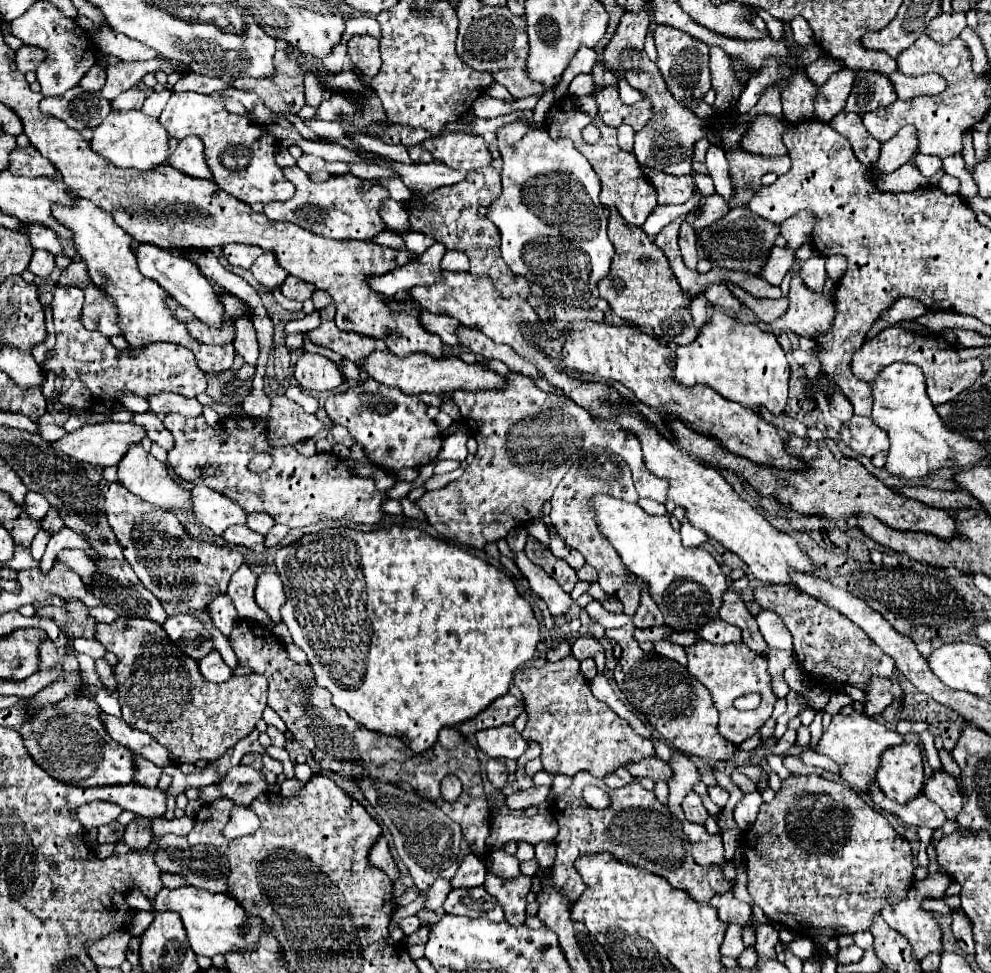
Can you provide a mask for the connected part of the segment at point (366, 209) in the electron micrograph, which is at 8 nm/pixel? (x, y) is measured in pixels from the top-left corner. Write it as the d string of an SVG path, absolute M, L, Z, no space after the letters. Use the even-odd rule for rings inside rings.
M300 167L284 169L284 175L288 181L292 181L296 185L296 195L284 203L264 205L264 213L268 215L268 219L290 221L316 235L330 237L330 239L372 241L382 231L386 231L382 217L378 217L378 209L382 207L382 201L390 197L390 193L384 185L374 183L368 191L360 191L360 185L364 183L364 179L360 179L352 173L332 175L326 183L314 183L308 177L308 173L304 173Z

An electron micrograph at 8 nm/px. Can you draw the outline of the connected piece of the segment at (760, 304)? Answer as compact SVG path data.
M730 287L730 291L750 309L754 311L754 315L762 321L762 323L772 323L774 319L778 319L784 311L786 311L786 301L782 299L756 299L756 297L750 297L746 291L742 291L740 287Z

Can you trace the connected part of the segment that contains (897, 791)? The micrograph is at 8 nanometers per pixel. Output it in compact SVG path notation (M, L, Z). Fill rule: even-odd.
M918 743L888 747L880 755L876 783L880 791L898 803L908 803L924 787L922 749Z

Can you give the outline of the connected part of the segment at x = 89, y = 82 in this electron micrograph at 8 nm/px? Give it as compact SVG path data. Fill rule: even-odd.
M94 65L84 77L82 81L78 83L82 89L86 91L100 91L104 87L104 81L106 81L106 75L104 75L104 69L100 65Z

